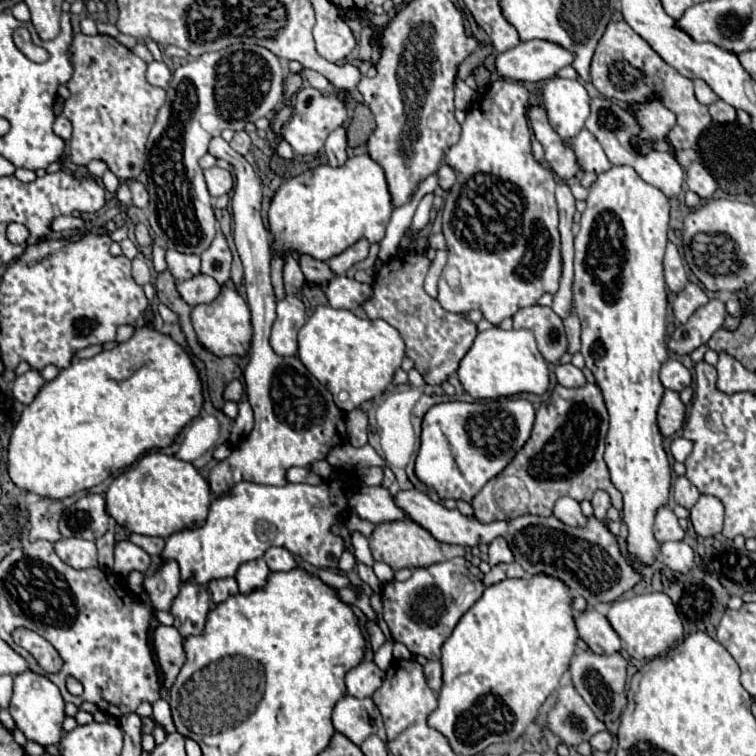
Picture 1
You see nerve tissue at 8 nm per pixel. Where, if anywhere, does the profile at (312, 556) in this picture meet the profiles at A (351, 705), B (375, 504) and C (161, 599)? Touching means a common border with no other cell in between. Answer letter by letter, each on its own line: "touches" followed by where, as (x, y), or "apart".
A: apart
B: touches (346, 501)
C: touches (177, 565)

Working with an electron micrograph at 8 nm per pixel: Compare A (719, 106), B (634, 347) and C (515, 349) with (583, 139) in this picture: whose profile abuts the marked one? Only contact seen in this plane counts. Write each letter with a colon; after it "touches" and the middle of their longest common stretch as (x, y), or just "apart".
A: apart
B: touches (605, 170)
C: apart

